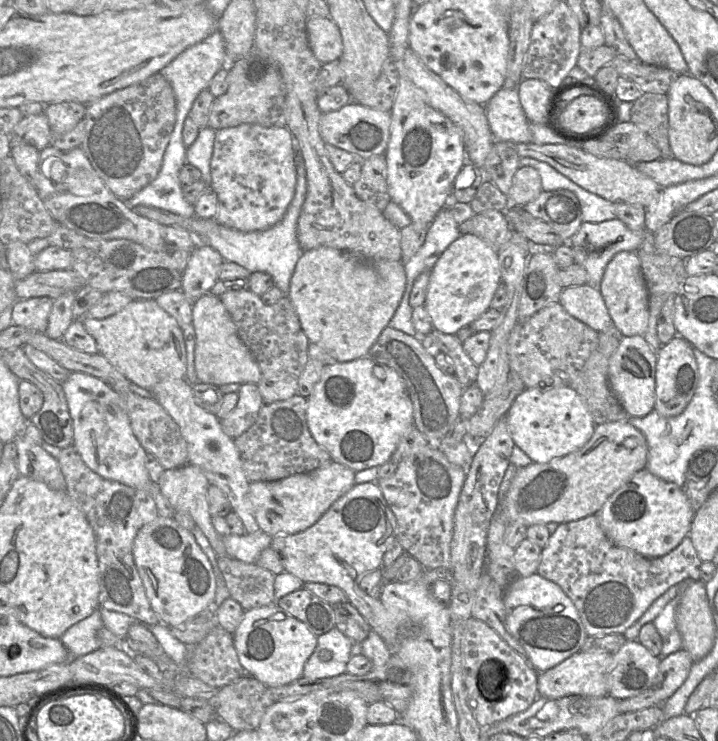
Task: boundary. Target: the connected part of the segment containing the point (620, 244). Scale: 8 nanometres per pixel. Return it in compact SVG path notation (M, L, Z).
M615 218L600 223L582 222L574 236L565 243L569 243L572 247L575 263L586 270L588 274L587 284L599 289L604 272L611 259L622 251L637 252L643 240L644 231L632 231L621 220Z

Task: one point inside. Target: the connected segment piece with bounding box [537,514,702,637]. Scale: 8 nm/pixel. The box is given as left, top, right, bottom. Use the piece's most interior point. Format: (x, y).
(611, 587)

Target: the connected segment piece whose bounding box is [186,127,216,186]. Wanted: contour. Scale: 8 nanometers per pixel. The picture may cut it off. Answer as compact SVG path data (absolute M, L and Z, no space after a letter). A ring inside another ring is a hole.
M205 127L200 129L195 142L186 150L186 163L198 168L205 184L211 184L210 162L216 131Z

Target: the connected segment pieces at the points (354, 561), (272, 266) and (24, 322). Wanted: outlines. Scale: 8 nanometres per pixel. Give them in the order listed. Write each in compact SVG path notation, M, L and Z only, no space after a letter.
M365 482L355 484L337 499L314 525L296 534L277 535L272 539L270 547L280 554L285 571L304 583L324 583L342 589L348 601L366 619L371 629L378 633L391 648L397 648L403 639L416 633L412 621L402 610L387 610L380 598L367 594L360 587L363 575L382 567L383 556L396 539L396 531L396 517L386 503L379 485L376 482Z
M299 152L297 153L296 170L297 183L294 198L284 217L276 225L255 232L241 232L223 225L217 225L207 233L203 243L219 252L226 262L234 262L251 273L268 273L273 279L274 286L279 288L286 296L290 289L290 281L296 264L303 253L297 239L297 226L306 198L307 179L305 165L299 156Z
M48 297L16 300L12 305L12 325L45 333L52 305L53 300Z

